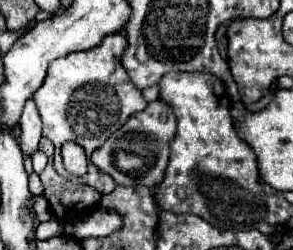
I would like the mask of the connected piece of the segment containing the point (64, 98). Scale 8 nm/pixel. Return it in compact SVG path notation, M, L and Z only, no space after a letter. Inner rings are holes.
M121 32L109 34L103 38L103 42L91 50L85 52L73 52L69 56L63 56L59 60L53 60L43 86L35 92L33 100L39 110L41 122L43 122L43 136L49 138L55 148L59 148L63 142L77 142L83 146L87 154L87 174L79 178L81 184L89 184L95 190L101 190L101 194L107 194L115 188L115 182L111 176L97 174L97 168L91 164L91 154L105 144L105 140L119 130L127 118L135 112L141 112L147 102L143 100L141 90L137 90L125 72L119 72L119 60L123 50L127 48L127 38ZM115 76L115 86L109 84L109 78Z

